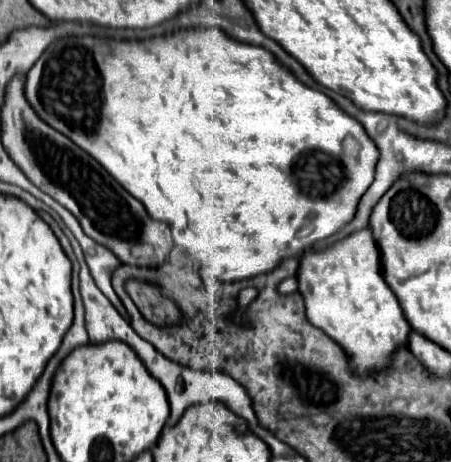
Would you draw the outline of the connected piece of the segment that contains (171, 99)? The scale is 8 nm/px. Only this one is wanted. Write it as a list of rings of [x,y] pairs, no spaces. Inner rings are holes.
[[[217,28],[183,30],[145,42],[111,40],[107,42],[107,48],[105,40],[97,38],[57,40],[29,70],[25,80],[25,98],[29,100],[37,116],[41,116],[41,120],[45,120],[51,128],[57,128],[57,132],[69,136],[69,140],[73,140],[81,150],[89,152],[89,156],[93,156],[103,168],[107,168],[107,172],[129,194],[139,198],[151,218],[169,226],[173,242],[199,262],[197,272],[203,280],[211,276],[221,282],[239,282],[273,272],[285,258],[301,256],[307,248],[313,248],[315,244],[343,230],[343,226],[349,224],[357,214],[357,204],[373,182],[373,172],[379,160],[377,146],[367,136],[363,126],[355,118],[345,114],[329,96],[301,84],[287,68],[281,68],[281,64],[265,48],[237,42]]]

